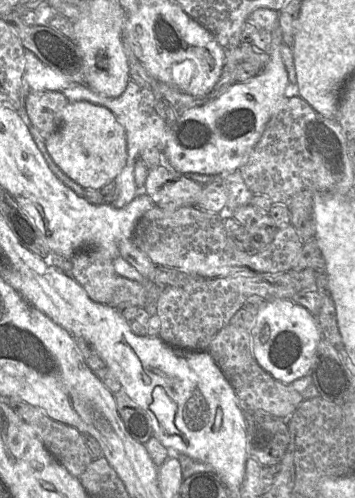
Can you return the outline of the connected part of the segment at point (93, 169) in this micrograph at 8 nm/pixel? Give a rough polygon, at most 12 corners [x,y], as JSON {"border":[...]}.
{"border":[[66,105],[45,139],[55,164],[84,189],[127,163],[124,127],[109,109]]}

